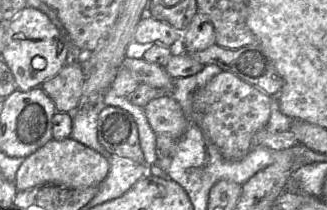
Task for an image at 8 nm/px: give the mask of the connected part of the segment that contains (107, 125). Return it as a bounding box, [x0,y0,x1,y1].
[97,106,145,164]

